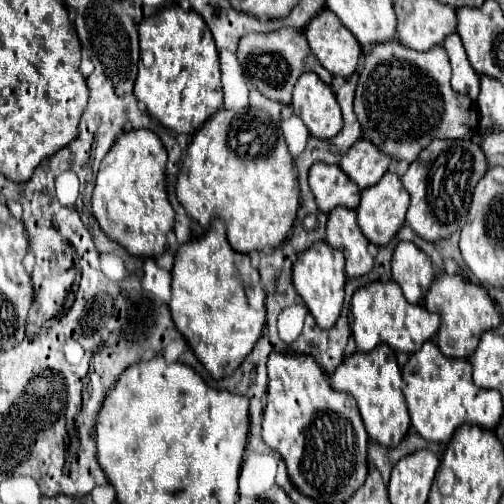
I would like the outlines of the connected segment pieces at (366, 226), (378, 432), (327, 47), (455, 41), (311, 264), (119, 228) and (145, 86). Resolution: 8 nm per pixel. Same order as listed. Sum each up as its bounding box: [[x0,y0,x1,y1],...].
[[357,172,409,246],[329,344,409,446],[303,8,361,76],[443,34,479,102],[293,242,347,328],[93,130,175,256],[135,6,223,134]]

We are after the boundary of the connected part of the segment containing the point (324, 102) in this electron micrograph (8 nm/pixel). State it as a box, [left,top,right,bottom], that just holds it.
[291,72,343,138]

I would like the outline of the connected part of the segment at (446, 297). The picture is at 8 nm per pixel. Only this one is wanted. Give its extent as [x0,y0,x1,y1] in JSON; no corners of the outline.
[423,272,501,358]

